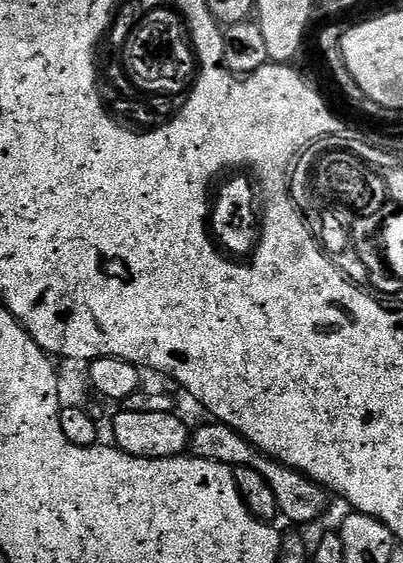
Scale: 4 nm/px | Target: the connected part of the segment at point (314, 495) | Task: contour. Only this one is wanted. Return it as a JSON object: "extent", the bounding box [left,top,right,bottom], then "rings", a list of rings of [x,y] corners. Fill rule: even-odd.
{"extent":[189,423,331,524],"rings":[[[209,423],[200,425],[198,429],[195,427],[191,431],[189,455],[204,458],[208,462],[220,462],[233,469],[257,470],[264,478],[264,482],[268,482],[268,486],[272,489],[272,495],[276,498],[281,515],[287,516],[294,524],[310,524],[325,514],[331,497],[322,485],[315,480],[309,480],[302,472],[280,463],[267,452],[261,452],[256,446],[252,446],[252,442],[245,440],[239,432],[232,430],[226,424]]]}

